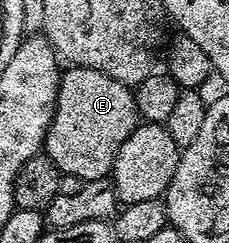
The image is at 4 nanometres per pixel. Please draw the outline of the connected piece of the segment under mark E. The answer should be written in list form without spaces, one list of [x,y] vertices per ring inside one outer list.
[[[71,66],[62,73],[59,81],[59,104],[55,108],[55,118],[47,132],[46,155],[59,167],[60,173],[77,175],[83,181],[102,180],[112,171],[115,156],[125,138],[137,127],[137,113],[132,89],[119,84],[103,72],[92,68]]]

